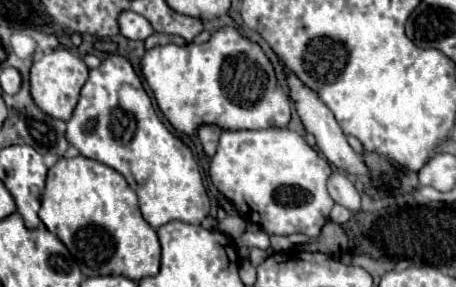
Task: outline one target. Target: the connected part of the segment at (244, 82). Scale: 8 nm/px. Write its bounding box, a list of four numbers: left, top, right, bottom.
[142,28,290,136]

